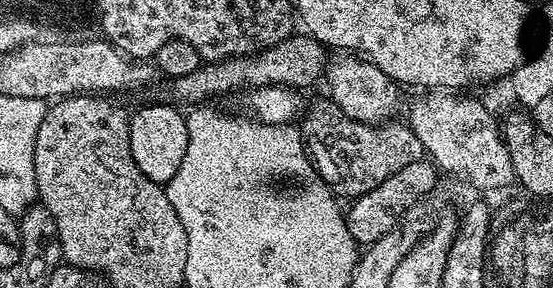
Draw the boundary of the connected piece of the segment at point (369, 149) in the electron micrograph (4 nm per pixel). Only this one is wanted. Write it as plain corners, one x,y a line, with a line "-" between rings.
331,106
313,109
308,114
307,120
307,128
311,133
306,133
305,144
317,161
319,175
327,181
328,185
336,193
342,194
344,192
345,195
349,196
348,198
356,198
369,190
373,190
374,187
380,186
381,182
385,182
391,174
395,174
397,170
401,170
403,166
424,159
425,156
417,134
413,134
411,127
403,122
400,122
400,124
391,124
392,122
378,124
357,121
340,114

